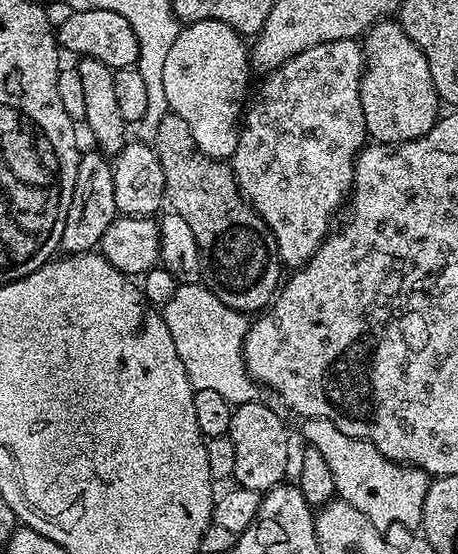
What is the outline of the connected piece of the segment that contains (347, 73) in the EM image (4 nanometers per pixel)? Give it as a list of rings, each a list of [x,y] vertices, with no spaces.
[[[341,39],[340,41],[328,41],[320,45],[312,45],[312,49],[304,49],[304,53],[296,53],[296,57],[289,59],[284,65],[269,72],[258,91],[258,96],[249,104],[244,118],[240,123],[238,144],[232,160],[234,176],[238,182],[238,188],[242,190],[243,197],[254,206],[256,213],[272,229],[276,237],[278,255],[287,268],[297,269],[305,265],[316,253],[316,249],[326,240],[332,230],[330,222],[338,210],[343,210],[344,204],[350,198],[350,192],[354,190],[354,160],[358,158],[359,151],[367,142],[366,122],[364,121],[364,109],[360,105],[360,81],[364,70],[364,47],[358,39]]]

